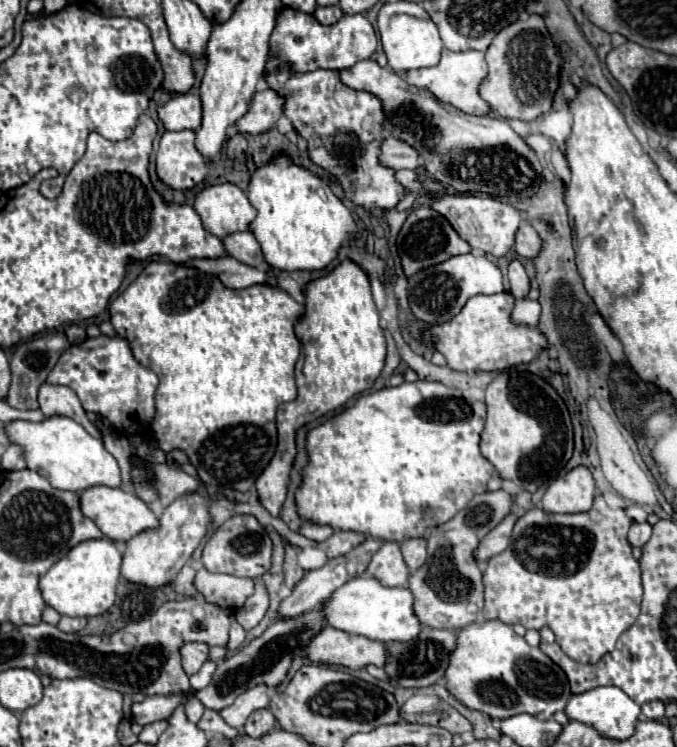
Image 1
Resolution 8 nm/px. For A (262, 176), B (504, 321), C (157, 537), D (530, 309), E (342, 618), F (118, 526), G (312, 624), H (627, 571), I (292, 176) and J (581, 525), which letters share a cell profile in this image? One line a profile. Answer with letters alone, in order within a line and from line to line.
A I
B
C
D
E
F
G
H J

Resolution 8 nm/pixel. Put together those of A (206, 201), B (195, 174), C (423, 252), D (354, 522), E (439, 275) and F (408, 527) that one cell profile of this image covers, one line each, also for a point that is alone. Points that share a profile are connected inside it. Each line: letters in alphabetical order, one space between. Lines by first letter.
A
B
C
D F
E

